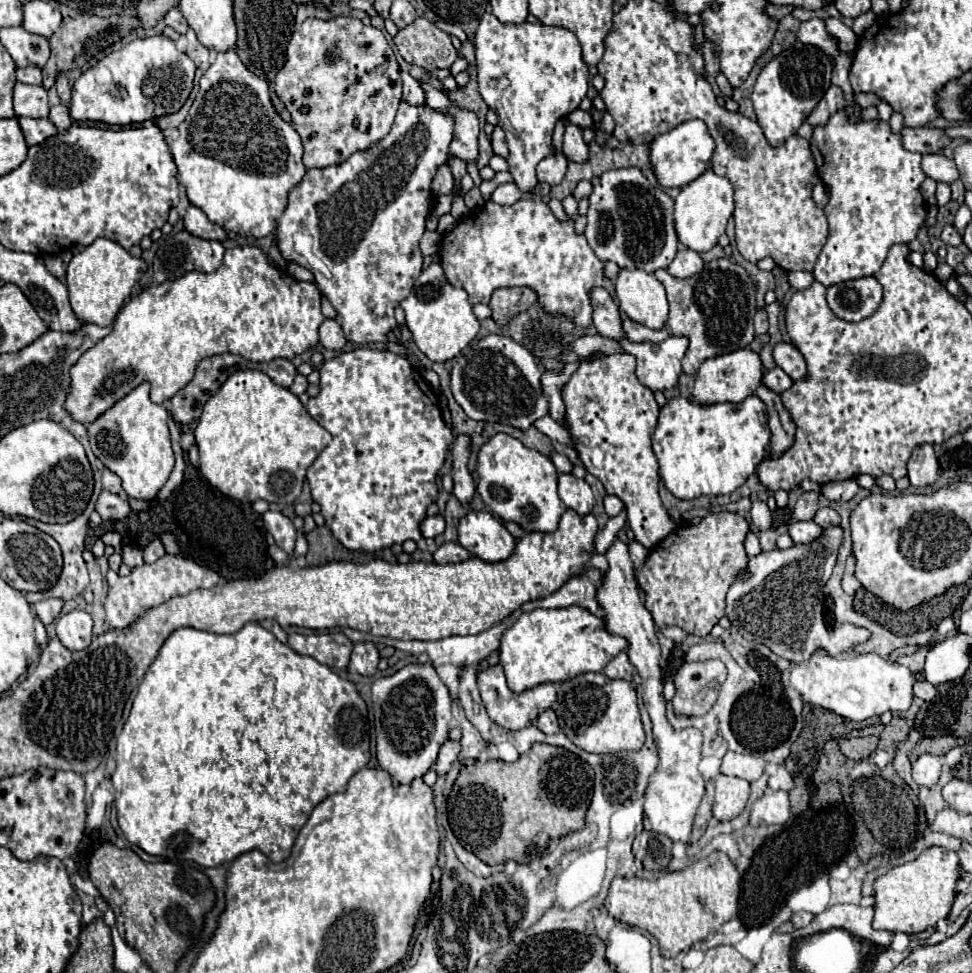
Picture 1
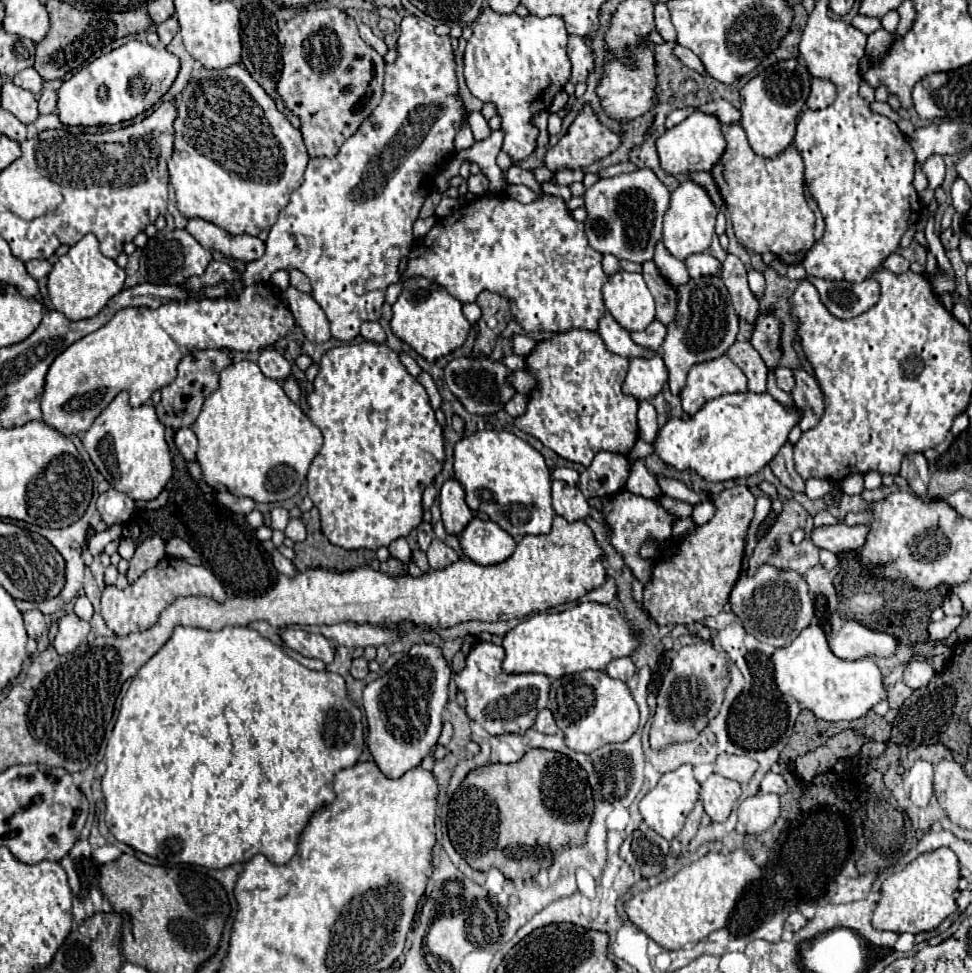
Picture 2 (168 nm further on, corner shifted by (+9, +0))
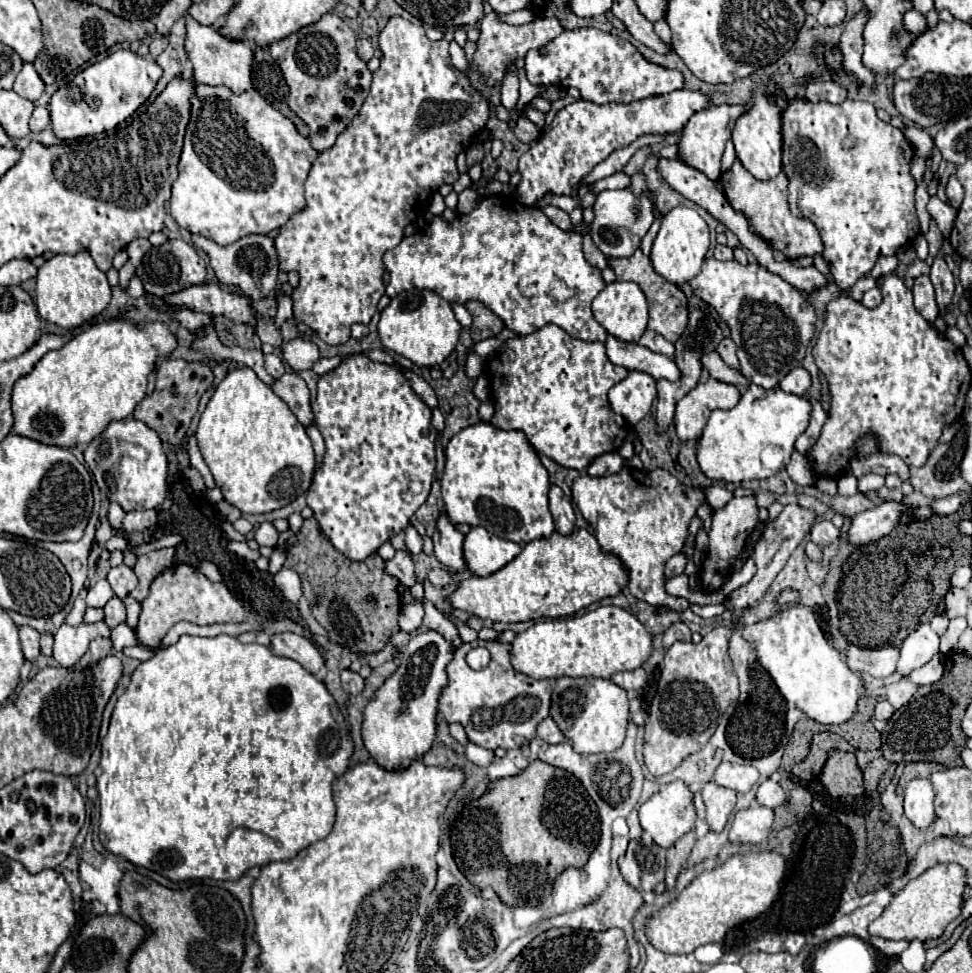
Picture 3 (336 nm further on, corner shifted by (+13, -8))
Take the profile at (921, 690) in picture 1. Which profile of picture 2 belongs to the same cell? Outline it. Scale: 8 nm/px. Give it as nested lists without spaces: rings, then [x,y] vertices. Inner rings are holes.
[[[908,661],[906,669],[904,669],[904,683],[912,689],[918,687],[926,687],[926,683],[930,681],[930,677],[936,671],[932,669],[932,665],[928,661]]]

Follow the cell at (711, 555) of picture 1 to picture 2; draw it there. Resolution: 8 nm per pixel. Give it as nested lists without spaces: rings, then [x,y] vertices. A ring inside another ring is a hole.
[[[746,485],[724,489],[716,497],[716,515],[684,541],[678,541],[678,545],[672,543],[670,553],[654,565],[652,581],[644,587],[642,595],[644,609],[658,625],[688,625],[722,611],[742,571],[746,533],[754,517],[754,501],[756,499]]]

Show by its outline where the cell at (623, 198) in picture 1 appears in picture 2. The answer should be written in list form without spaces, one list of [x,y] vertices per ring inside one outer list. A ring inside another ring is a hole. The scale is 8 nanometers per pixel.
[[[636,169],[632,173],[600,179],[596,185],[586,189],[584,197],[588,211],[588,219],[584,221],[586,235],[596,251],[636,263],[654,257],[654,247],[662,239],[662,221],[670,205],[670,191],[650,169]]]

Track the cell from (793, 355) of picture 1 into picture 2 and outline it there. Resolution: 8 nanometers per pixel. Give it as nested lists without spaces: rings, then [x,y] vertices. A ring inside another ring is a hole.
[[[794,371],[794,375],[796,375],[796,387],[792,391],[792,397],[794,397],[794,405],[802,407],[800,429],[808,431],[816,427],[824,415],[824,397],[818,387],[818,381],[810,373]]]

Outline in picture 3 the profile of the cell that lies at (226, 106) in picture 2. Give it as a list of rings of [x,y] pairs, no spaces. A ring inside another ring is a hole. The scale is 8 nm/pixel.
[[[196,85],[196,93],[190,99],[190,123],[184,135],[184,147],[178,163],[178,179],[172,185],[170,213],[174,221],[190,233],[204,235],[218,245],[230,245],[246,235],[266,235],[280,229],[292,213],[304,207],[304,181],[318,157],[310,147],[310,141],[302,137],[294,123],[276,111],[254,89],[242,95],[230,91],[224,85]]]

